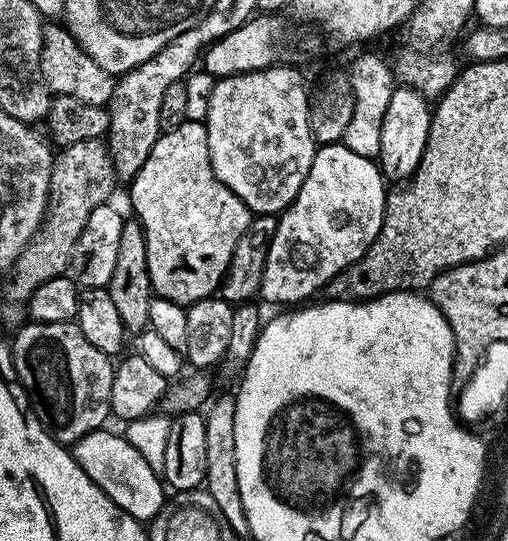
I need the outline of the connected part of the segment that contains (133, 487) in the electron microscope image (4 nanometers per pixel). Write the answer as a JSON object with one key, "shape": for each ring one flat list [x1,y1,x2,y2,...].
{"shape":[[101,430,83,436,77,444,71,445,70,451,72,457,76,459,78,466,82,466,84,473,86,473,123,512,130,514,138,521,150,522,162,510,166,499,165,485,162,483,161,477,157,472,150,470,150,465,142,459,142,454,138,454,138,450,134,450,134,446,130,446,130,442,123,434,119,431,108,431,109,430]]}

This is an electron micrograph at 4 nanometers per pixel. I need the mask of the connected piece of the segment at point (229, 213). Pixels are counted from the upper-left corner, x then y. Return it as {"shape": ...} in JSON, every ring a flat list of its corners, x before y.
{"shape":[[187,119,178,130,161,132,130,188,133,213,146,238,153,293,185,306,213,295,253,213,214,174,207,123]]}

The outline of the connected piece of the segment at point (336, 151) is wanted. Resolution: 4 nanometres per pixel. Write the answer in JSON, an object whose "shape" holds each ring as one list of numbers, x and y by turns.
{"shape":[[344,143,322,144,317,147,314,162,302,190,294,198,290,207,279,213,276,233,270,242,270,254,262,274,260,296,272,304,296,306,307,301,312,291,323,289,346,266,358,262,366,250,378,238,384,225,384,198,386,195,386,177,380,165,373,157,354,154]]}

